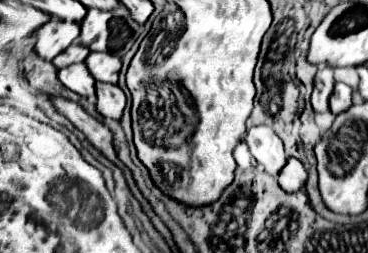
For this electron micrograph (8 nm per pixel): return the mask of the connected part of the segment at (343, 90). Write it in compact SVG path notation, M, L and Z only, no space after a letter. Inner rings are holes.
M337 83L331 95L331 113L339 115L341 111L349 109L349 105L351 105L351 87L345 83Z

